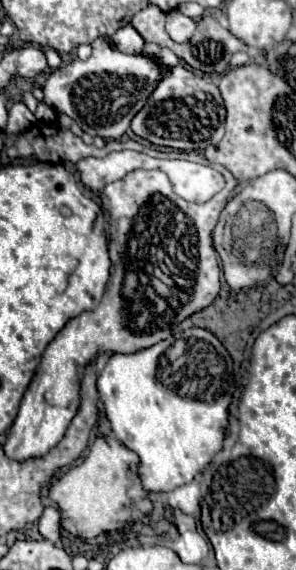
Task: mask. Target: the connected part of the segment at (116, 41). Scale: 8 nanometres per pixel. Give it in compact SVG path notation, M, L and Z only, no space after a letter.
M125 25L117 33L111 35L111 45L121 53L141 53L143 51L143 37L131 27Z

